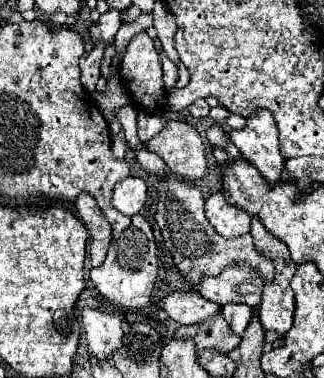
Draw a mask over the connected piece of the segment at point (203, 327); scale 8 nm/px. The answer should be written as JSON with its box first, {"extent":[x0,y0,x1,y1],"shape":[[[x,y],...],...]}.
{"extent":[176,317,240,353],"shape":[[[212,317],[196,325],[182,325],[176,331],[176,339],[186,339],[186,337],[192,337],[196,341],[198,351],[214,347],[228,353],[240,343],[240,337],[228,327],[224,317]]]}

